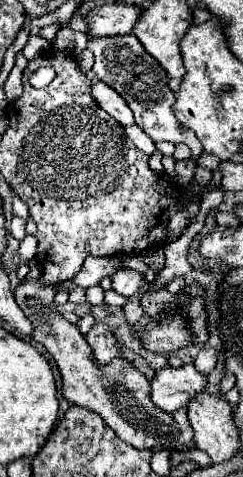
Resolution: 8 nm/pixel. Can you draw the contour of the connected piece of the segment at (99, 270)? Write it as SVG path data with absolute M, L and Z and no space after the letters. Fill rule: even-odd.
M125 254L125 258L97 258L87 256L83 268L67 282L63 282L57 290L73 290L73 288L89 288L97 286L103 276L113 276L117 270L135 270L145 274L149 266L137 254Z

